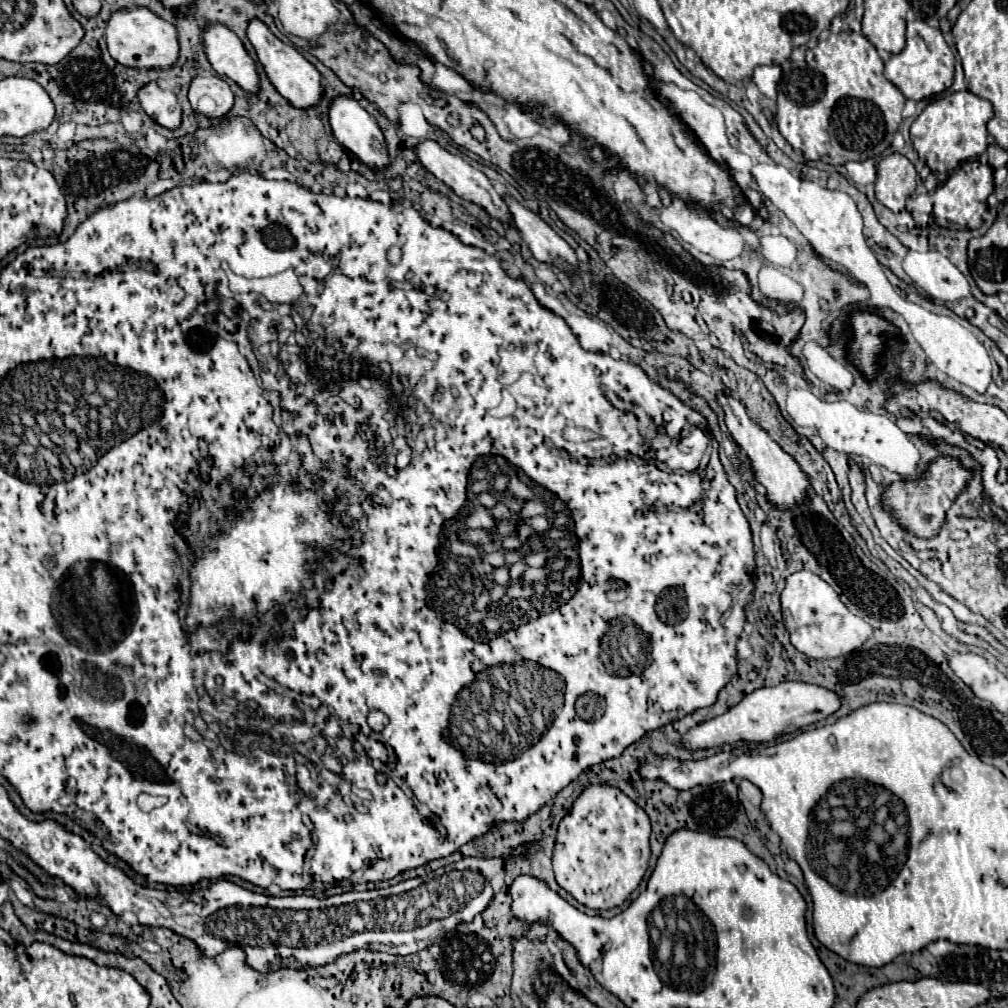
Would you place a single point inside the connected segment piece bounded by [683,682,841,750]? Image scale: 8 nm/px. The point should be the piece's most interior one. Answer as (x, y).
(762, 716)

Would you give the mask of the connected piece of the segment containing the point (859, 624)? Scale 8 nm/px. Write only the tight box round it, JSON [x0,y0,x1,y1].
[781,570,873,660]

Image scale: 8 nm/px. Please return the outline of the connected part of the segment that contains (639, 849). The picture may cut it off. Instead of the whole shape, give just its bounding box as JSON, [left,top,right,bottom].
[553,784,651,908]

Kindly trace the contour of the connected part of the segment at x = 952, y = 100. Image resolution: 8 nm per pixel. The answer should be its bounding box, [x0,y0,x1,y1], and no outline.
[911,90,993,172]

